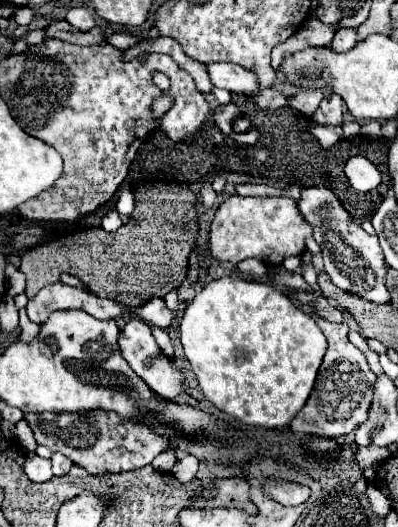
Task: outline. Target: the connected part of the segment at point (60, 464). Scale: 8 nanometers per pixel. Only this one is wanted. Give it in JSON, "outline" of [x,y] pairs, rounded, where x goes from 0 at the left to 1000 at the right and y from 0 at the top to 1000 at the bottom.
{"outline":[[[136,860],[136,863],[131,863],[131,898],[136,898],[141,905],[171,898],[181,882],[186,882],[186,879],[181,879],[171,867],[161,867],[156,860]]]}

